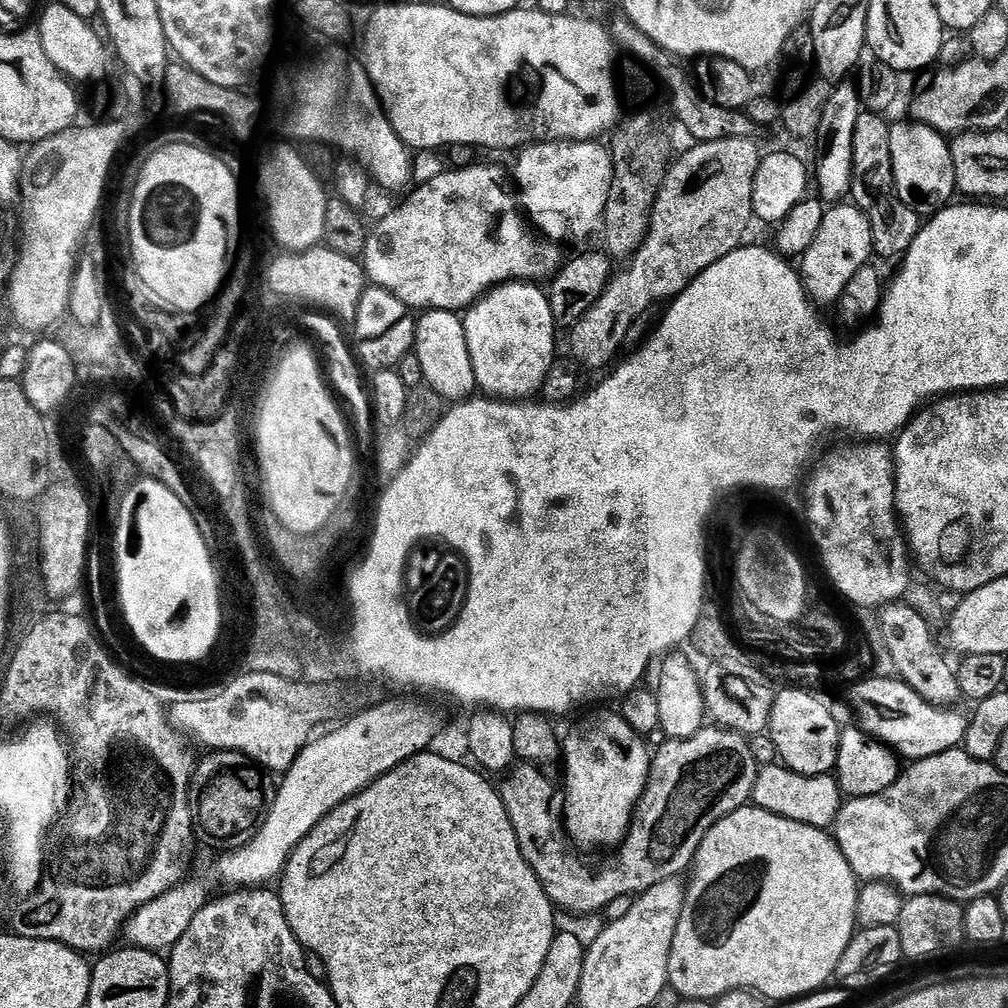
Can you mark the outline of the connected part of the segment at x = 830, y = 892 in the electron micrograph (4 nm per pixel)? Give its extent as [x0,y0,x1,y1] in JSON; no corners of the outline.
[668,806,862,1002]

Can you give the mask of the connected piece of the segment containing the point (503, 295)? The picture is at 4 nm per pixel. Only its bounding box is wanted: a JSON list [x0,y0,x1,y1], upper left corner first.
[463,282,558,402]

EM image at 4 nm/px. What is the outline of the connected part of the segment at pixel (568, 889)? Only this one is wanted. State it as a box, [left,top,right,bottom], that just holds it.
[503,762,621,912]

